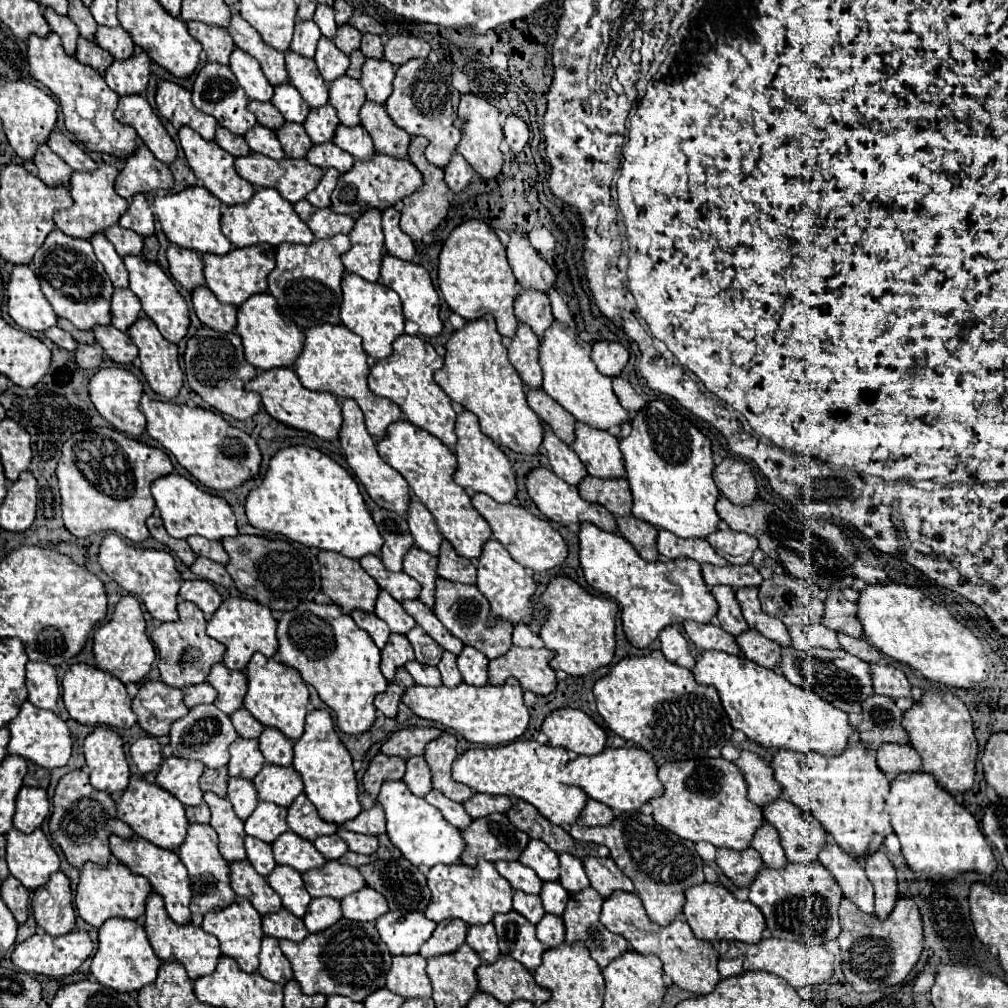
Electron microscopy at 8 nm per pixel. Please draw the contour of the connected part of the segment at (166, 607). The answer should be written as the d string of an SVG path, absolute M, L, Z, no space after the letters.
M110 533L102 539L98 561L102 569L112 577L122 589L136 593L146 605L148 613L158 621L176 621L176 597L180 589L180 575L174 565L174 557L162 549L142 549L136 545L128 545L120 535Z

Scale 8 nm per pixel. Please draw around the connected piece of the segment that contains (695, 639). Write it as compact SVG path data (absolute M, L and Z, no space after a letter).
M684 621L682 625L684 625L684 631L690 637L690 641L702 651L718 649L718 651L724 651L724 653L730 653L730 655L740 653L736 637L730 637L730 633L724 633L722 627L716 625L716 623L700 625L696 621Z

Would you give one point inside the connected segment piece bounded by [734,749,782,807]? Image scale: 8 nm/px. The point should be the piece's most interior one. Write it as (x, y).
(762, 788)

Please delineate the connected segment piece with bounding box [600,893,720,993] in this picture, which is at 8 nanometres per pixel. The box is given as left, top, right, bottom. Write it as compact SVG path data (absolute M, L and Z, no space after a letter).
M614 893L614 897L606 897L600 921L612 933L626 937L634 951L644 955L646 953L658 955L660 961L664 963L664 973L670 975L678 987L692 993L710 993L720 981L720 975L716 971L718 951L708 941L698 939L684 919L674 919L666 927L652 923L646 911L642 909L642 901L636 897L636 893Z

